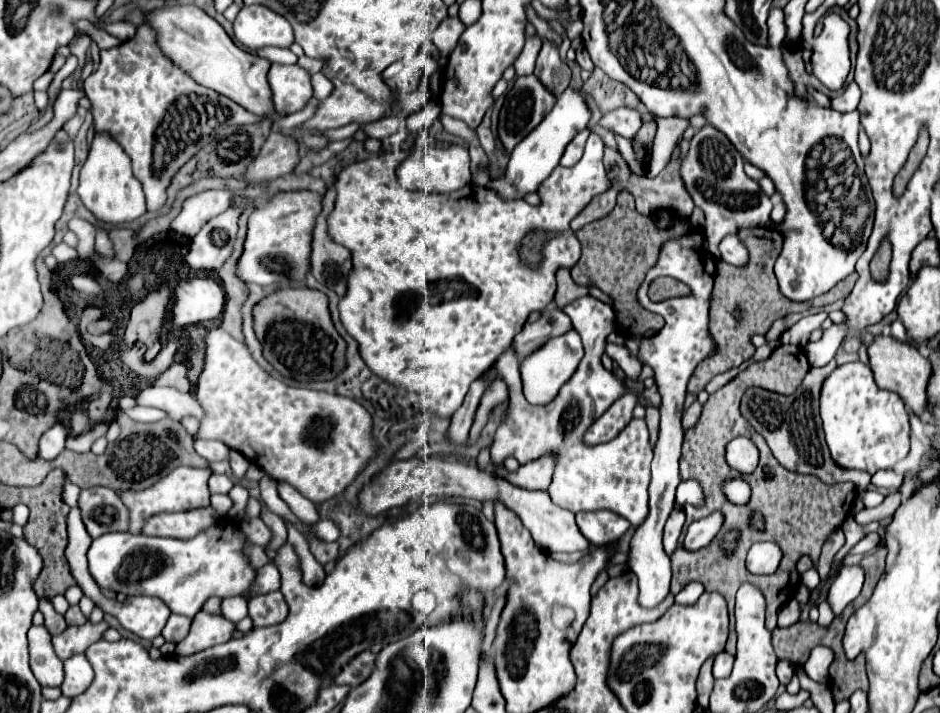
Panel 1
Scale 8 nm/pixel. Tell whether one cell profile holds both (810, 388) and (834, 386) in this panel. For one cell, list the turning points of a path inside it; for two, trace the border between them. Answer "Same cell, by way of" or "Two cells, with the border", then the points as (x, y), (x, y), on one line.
Two cells, with the border (838, 366), (823, 383), (820, 394), (820, 416), (827, 447), (829, 447), (833, 461), (840, 466)

